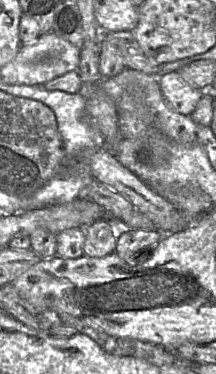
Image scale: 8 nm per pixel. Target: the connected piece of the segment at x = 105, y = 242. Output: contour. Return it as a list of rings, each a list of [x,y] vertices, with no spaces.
[[[103,218],[85,227],[84,256],[101,258],[115,252],[121,224]]]

